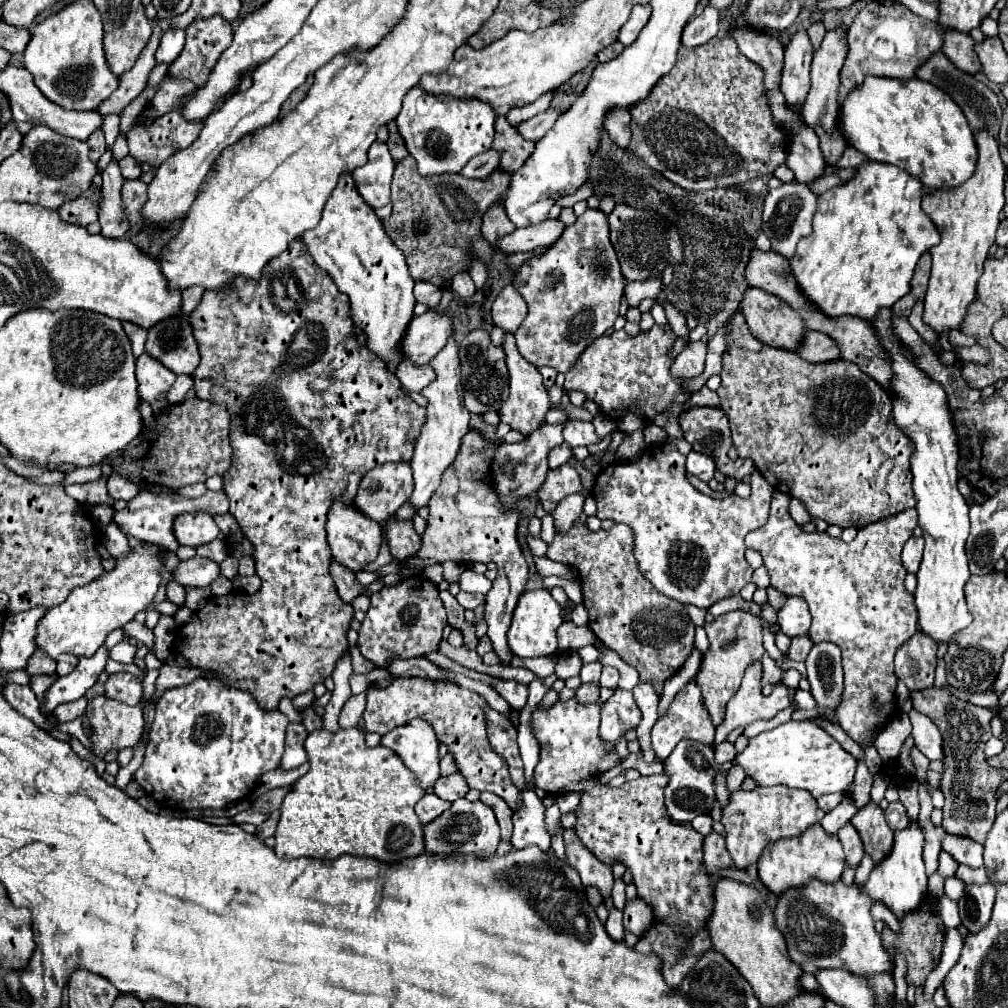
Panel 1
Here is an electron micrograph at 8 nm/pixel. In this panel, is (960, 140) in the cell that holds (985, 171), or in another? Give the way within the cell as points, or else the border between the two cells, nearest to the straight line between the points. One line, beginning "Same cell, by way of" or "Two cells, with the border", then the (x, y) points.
Two cells, with the border (928, 192), (951, 190), (961, 186), (968, 178), (972, 177), (972, 174), (976, 171), (978, 161), (975, 133)

